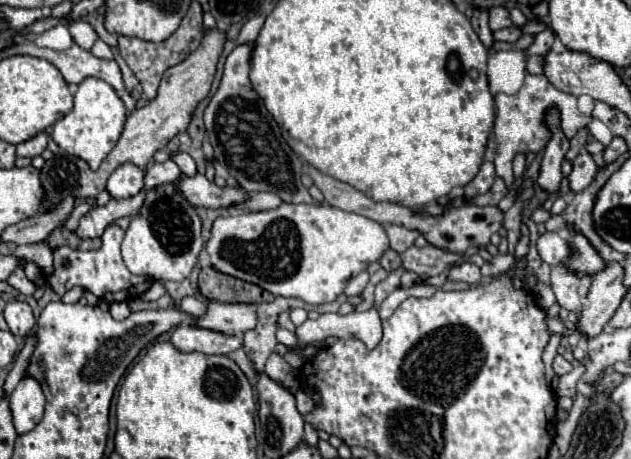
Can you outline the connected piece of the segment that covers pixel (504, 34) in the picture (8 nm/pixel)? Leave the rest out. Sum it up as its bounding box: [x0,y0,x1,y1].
[494,27,520,43]

